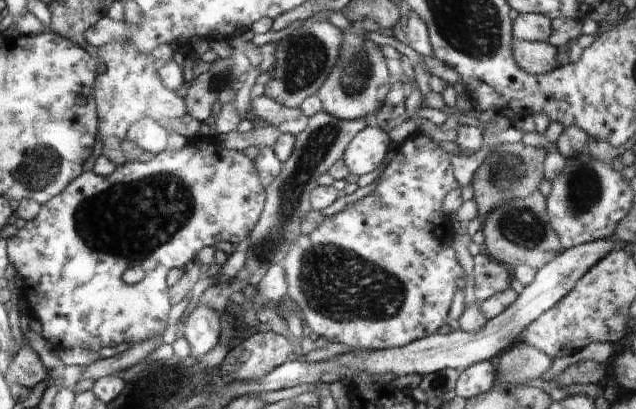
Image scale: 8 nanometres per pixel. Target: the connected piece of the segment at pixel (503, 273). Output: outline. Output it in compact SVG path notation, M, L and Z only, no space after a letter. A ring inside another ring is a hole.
M482 251L472 258L473 284L477 302L487 300L494 294L502 293L510 287L510 268Z

